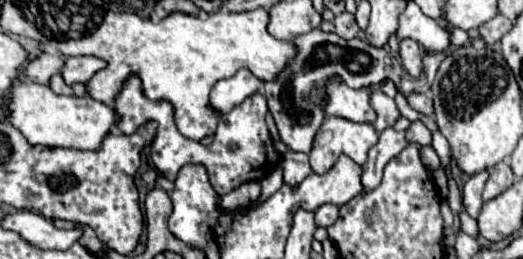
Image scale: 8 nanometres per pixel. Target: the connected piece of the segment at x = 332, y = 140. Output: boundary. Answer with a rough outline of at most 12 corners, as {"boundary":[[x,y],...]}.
{"boundary":[[328,117],[310,151],[314,173],[340,155],[364,165],[378,141],[372,123]]}

